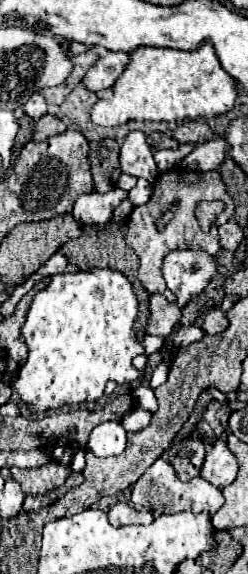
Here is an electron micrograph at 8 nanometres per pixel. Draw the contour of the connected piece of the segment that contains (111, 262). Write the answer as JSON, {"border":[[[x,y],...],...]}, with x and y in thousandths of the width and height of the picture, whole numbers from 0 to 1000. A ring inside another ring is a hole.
{"border":[[[431,387],[431,390],[407,390],[407,394],[335,394],[335,404],[310,418],[286,418],[270,425],[254,425],[254,432],[238,432],[230,439],[246,439],[270,456],[286,463],[310,463],[310,470],[367,470],[367,467],[464,467],[472,474],[496,474],[496,481],[512,481],[544,502],[544,516],[560,523],[560,551],[544,557],[544,575],[560,582],[577,582],[577,568],[593,564],[593,554],[601,554],[601,512],[585,502],[569,502],[569,491],[552,488],[552,467],[560,467],[560,449],[552,443],[512,432],[504,425],[504,408],[512,408],[512,387]]]}

